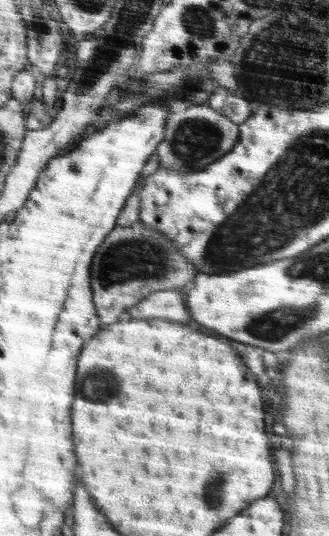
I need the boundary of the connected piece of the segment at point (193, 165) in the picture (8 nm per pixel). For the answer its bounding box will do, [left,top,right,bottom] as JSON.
[153,105,239,176]

